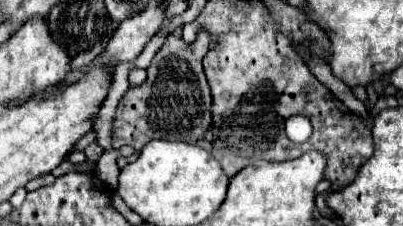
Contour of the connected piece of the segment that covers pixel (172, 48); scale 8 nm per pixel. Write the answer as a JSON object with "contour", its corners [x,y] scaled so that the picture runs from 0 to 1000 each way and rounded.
{"contour":[[[417,150],[402,212],[367,292],[367,345],[352,381],[318,389],[293,451],[278,540],[278,655],[293,681],[293,735],[333,717],[347,664],[372,619],[447,619],[491,628],[511,602],[526,540],[526,425],[501,310],[501,265],[486,274],[476,195]]]}

